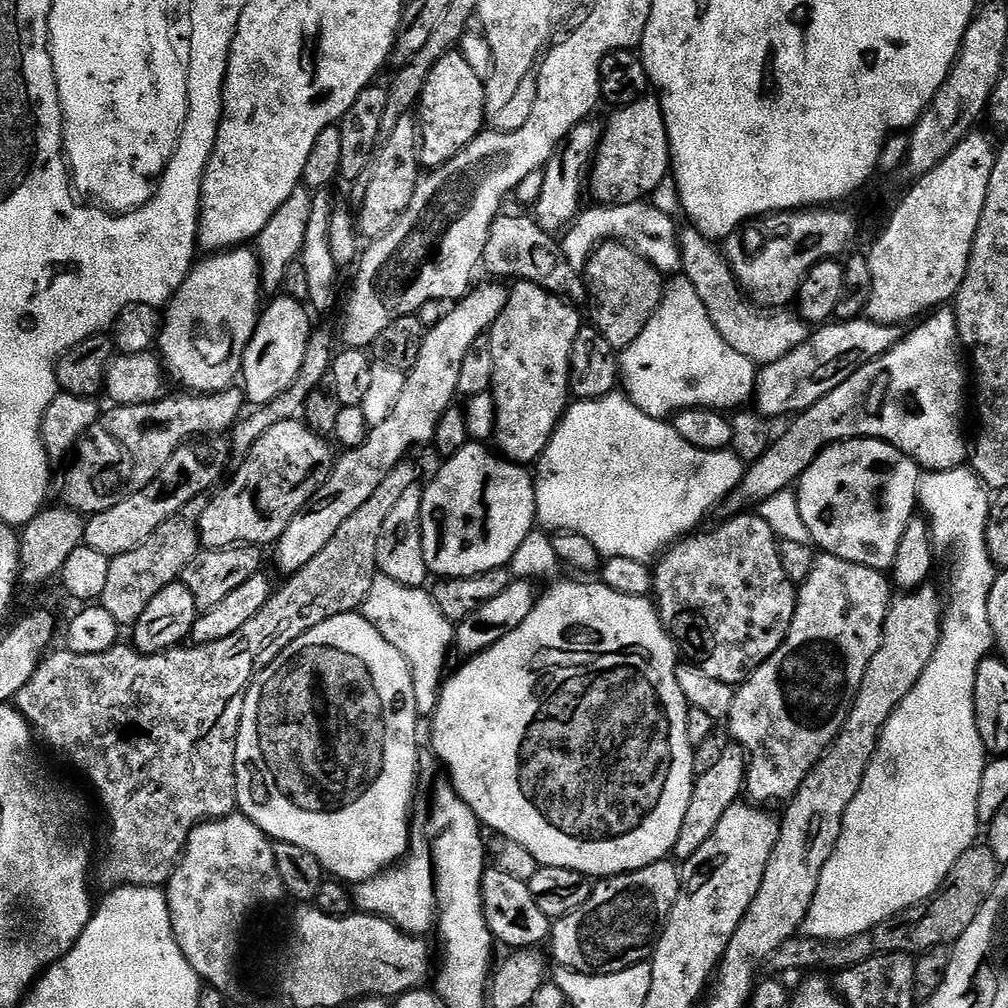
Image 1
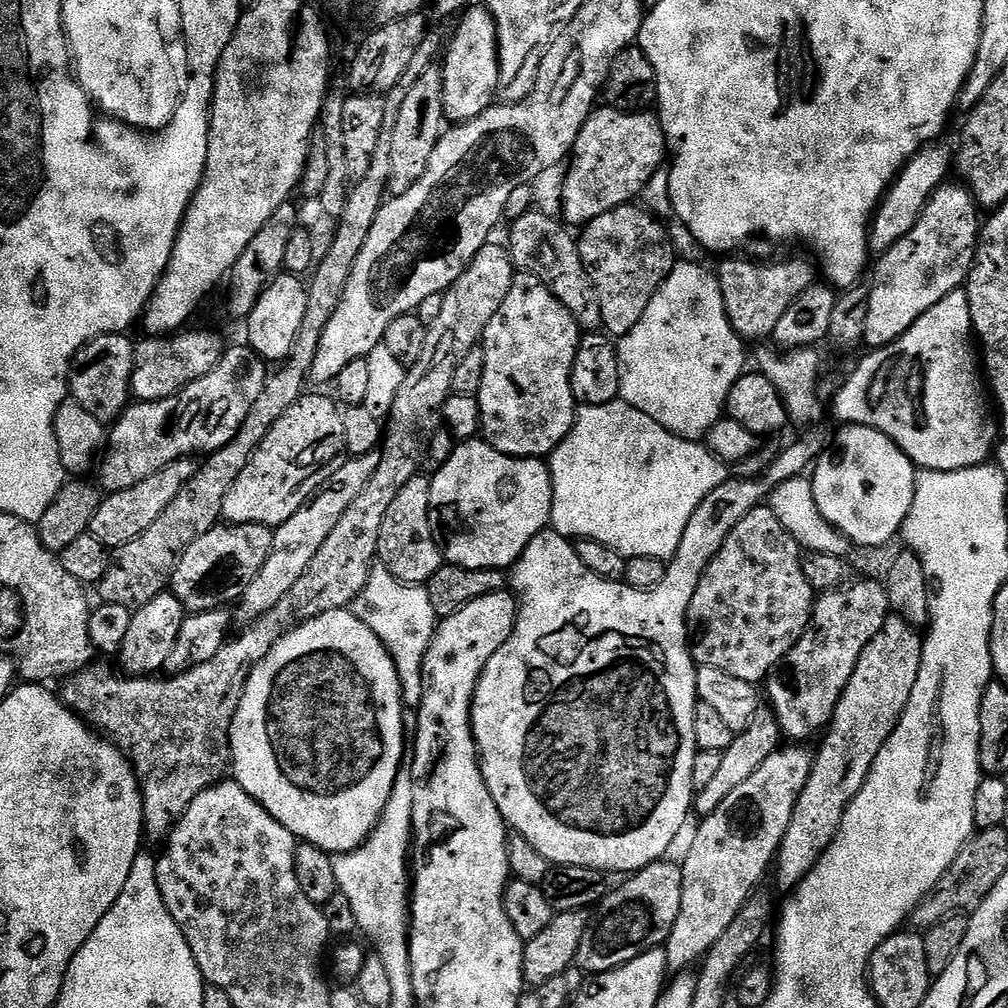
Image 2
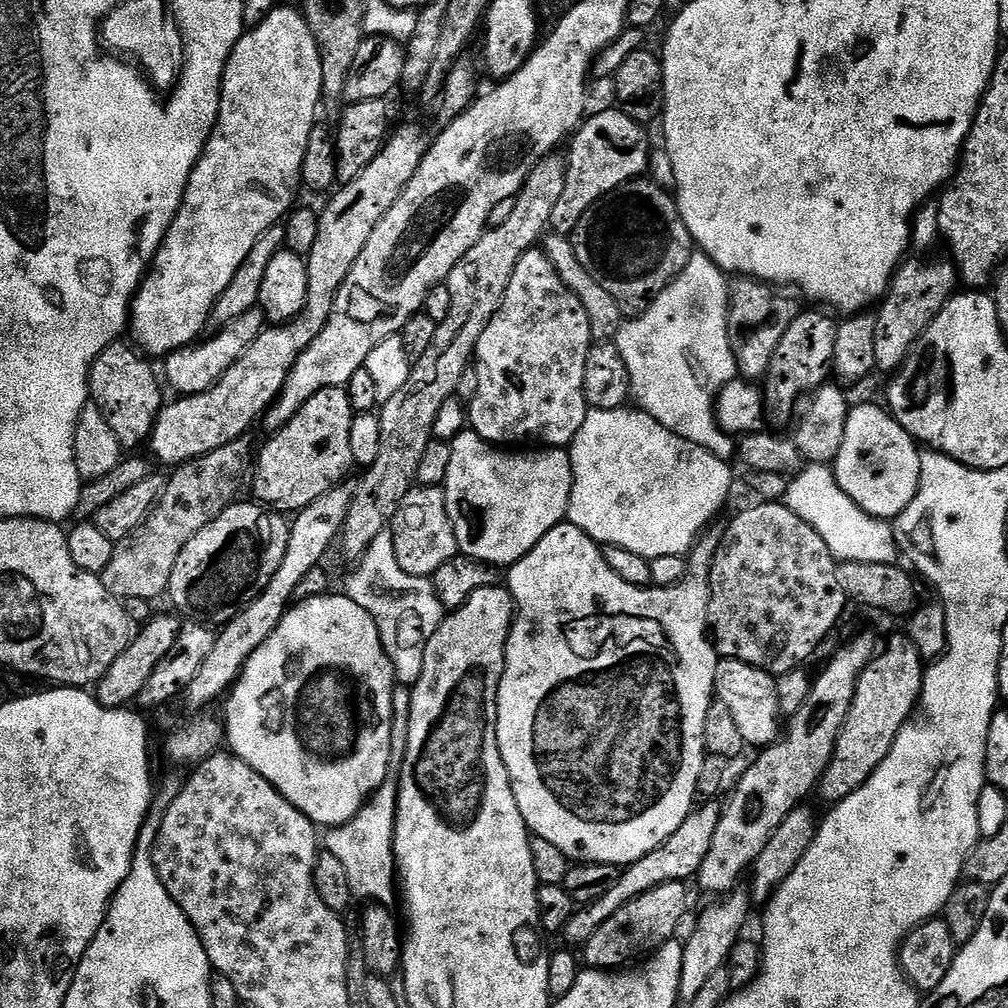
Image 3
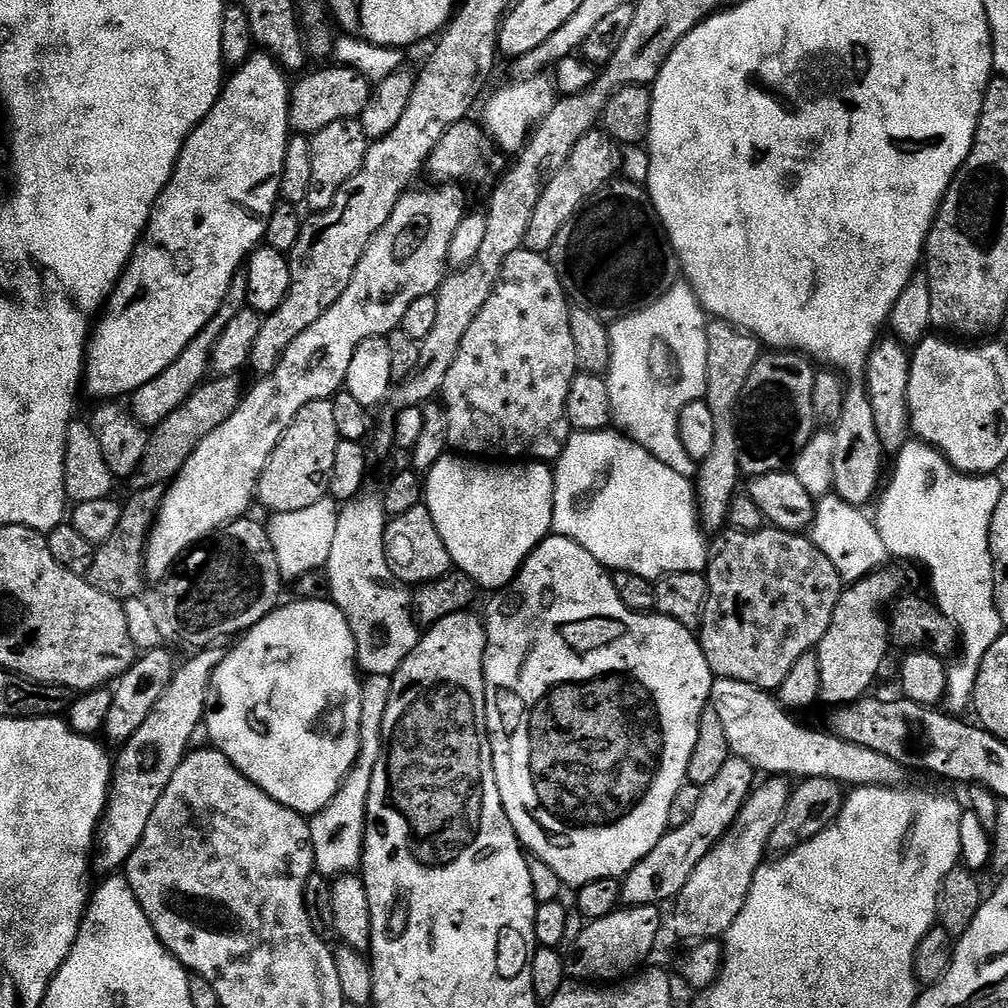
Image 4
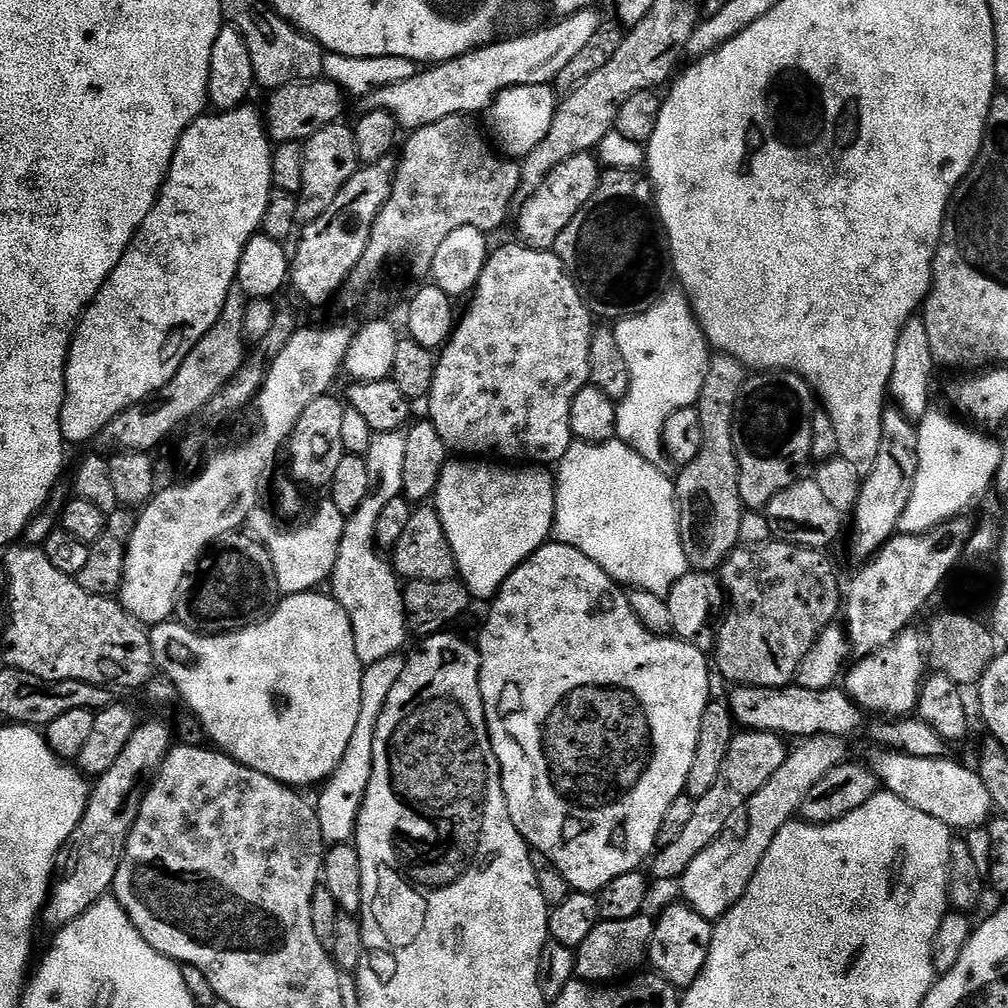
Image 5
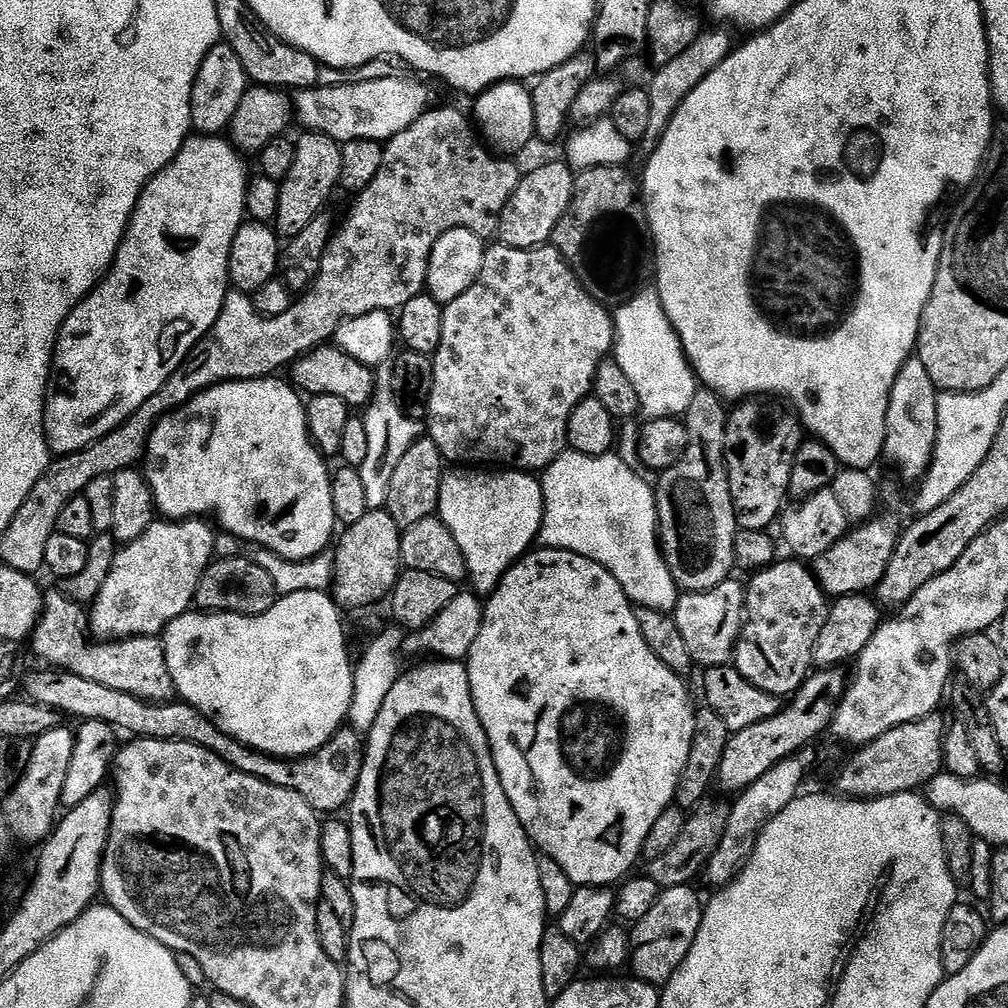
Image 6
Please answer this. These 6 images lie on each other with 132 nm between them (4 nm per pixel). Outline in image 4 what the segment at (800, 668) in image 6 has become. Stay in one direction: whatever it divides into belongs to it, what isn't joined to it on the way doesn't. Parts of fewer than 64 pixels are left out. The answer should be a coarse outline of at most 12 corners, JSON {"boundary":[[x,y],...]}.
{"boundary":[[728,530],[698,629],[713,677],[779,689],[846,584],[807,535]]}

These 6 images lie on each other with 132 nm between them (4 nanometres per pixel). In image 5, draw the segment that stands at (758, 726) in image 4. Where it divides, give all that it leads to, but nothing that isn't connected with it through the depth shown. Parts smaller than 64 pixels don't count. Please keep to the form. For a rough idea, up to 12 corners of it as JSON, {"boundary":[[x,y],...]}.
{"boundary":[[874,750],[885,791],[953,830],[994,812],[975,767]]}

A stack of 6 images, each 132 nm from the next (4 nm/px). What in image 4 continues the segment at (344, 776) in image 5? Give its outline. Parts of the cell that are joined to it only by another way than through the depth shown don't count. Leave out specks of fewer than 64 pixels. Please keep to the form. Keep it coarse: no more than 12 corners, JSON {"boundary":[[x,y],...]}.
{"boundary":[[392,676],[363,681],[356,764],[310,820],[316,872],[355,873],[364,858],[370,782]]}

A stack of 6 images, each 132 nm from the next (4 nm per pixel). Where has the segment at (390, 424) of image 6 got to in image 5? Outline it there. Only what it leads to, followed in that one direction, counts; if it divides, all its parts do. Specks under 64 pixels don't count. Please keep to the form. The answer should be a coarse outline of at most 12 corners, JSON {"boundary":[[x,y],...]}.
{"boundary":[[375,433],[369,492],[348,516],[328,579],[362,666],[408,638],[403,589],[376,547],[402,494],[405,440]]}

